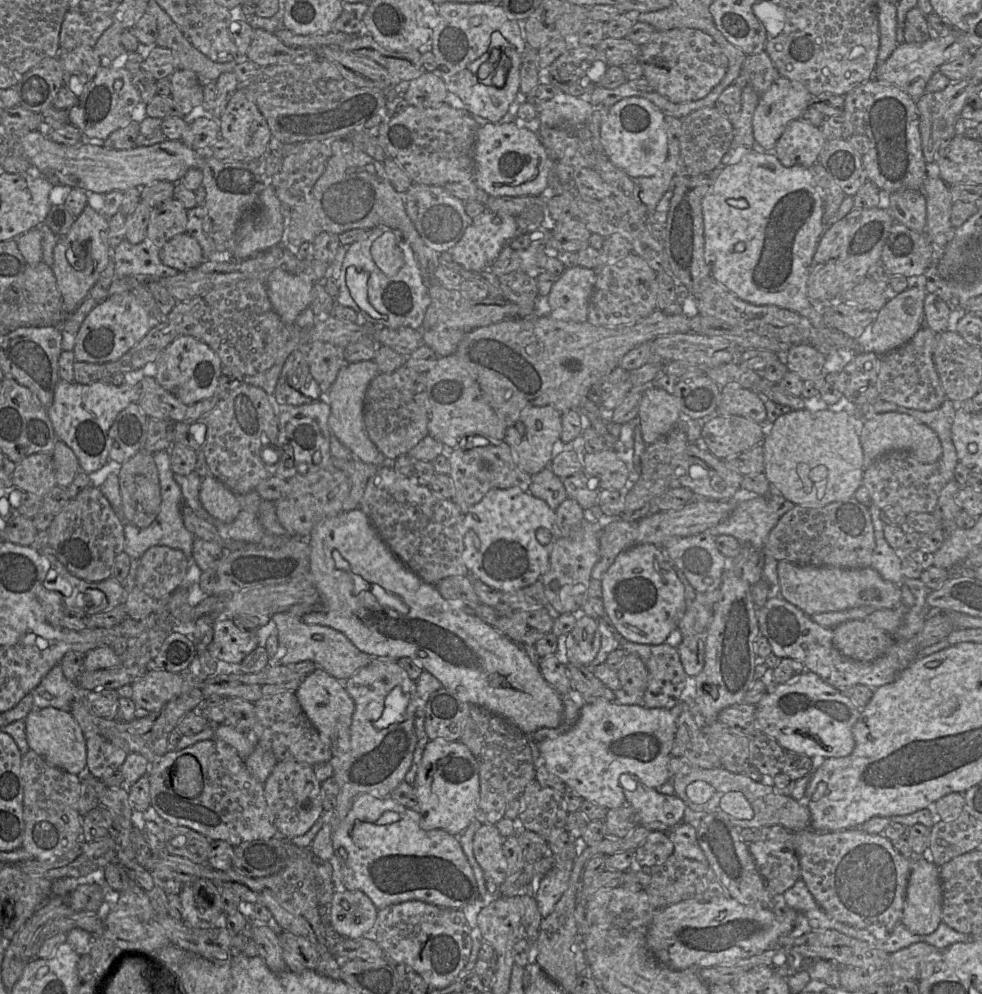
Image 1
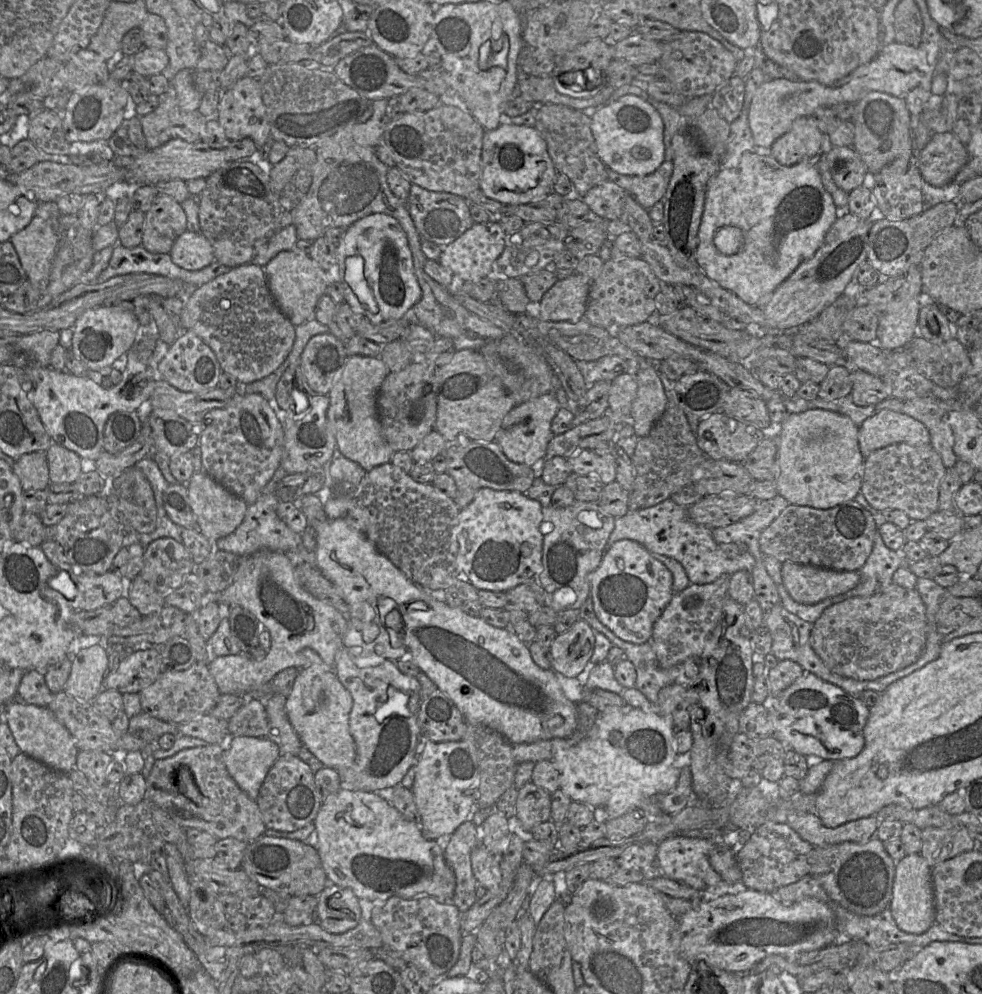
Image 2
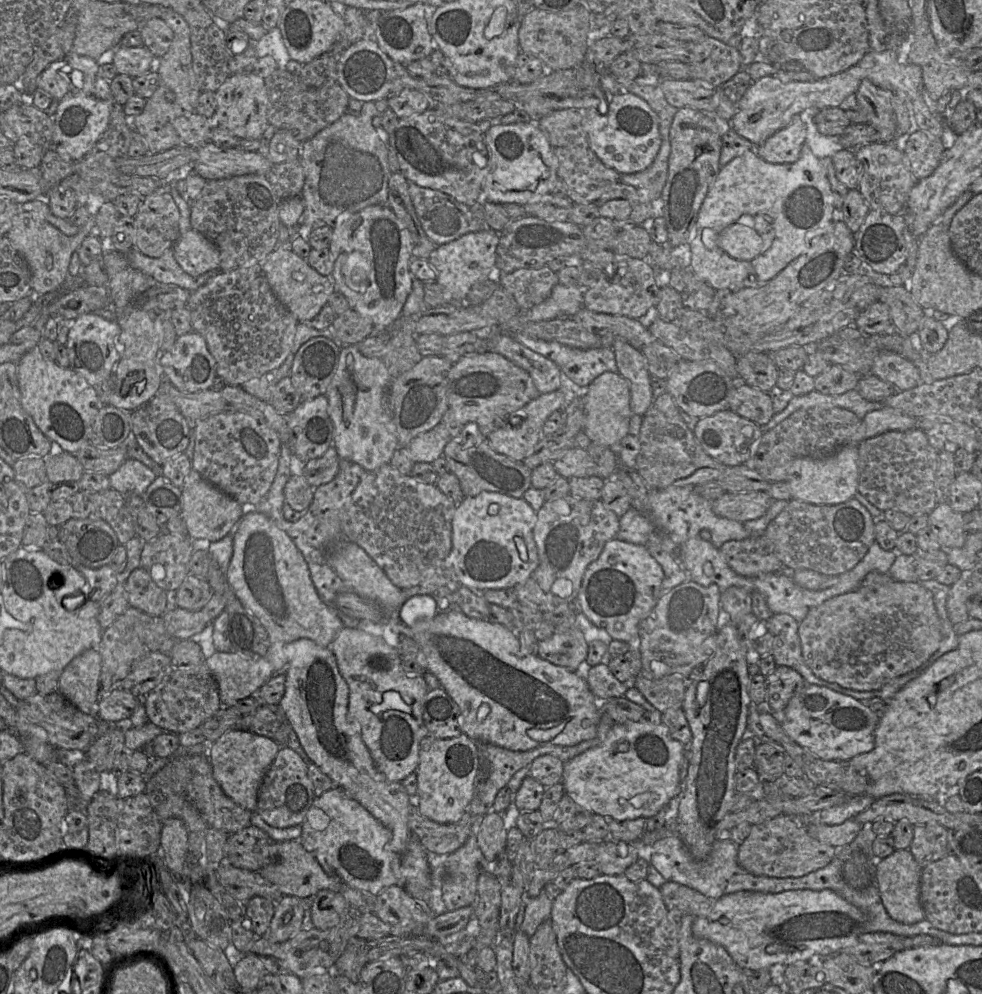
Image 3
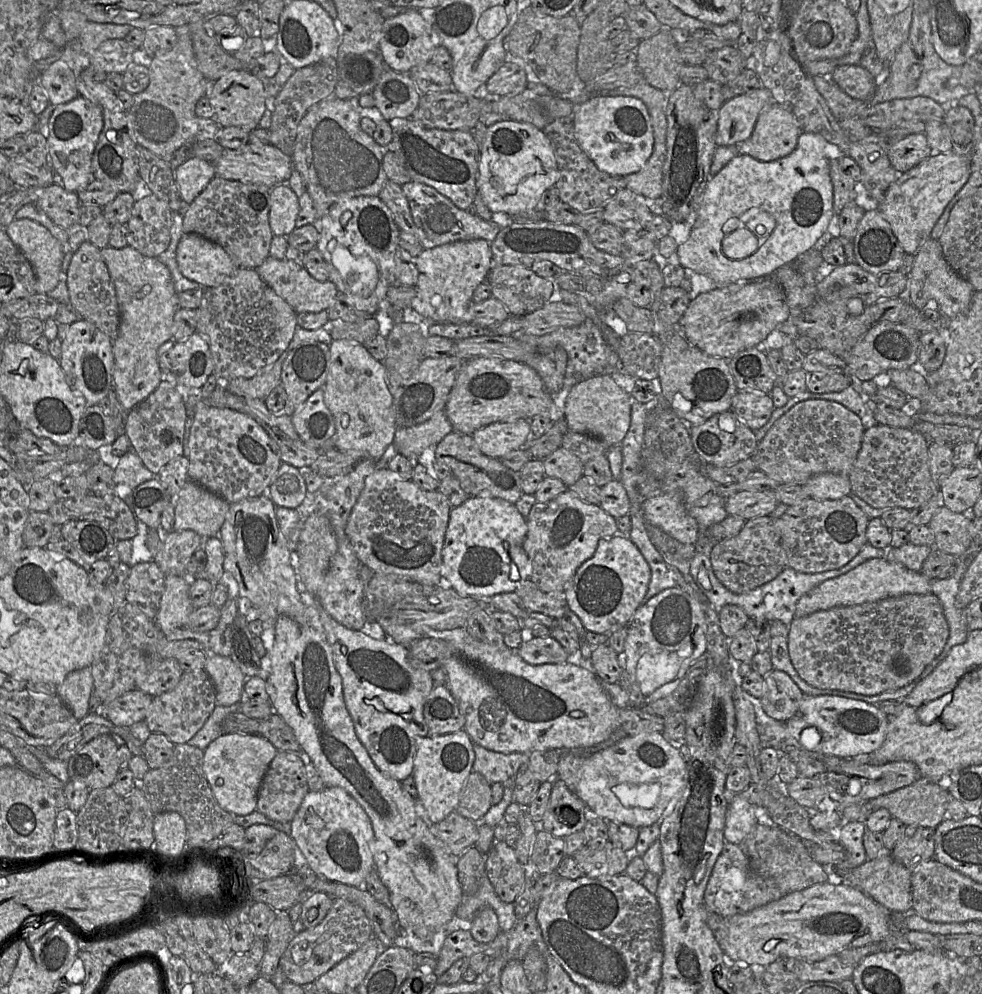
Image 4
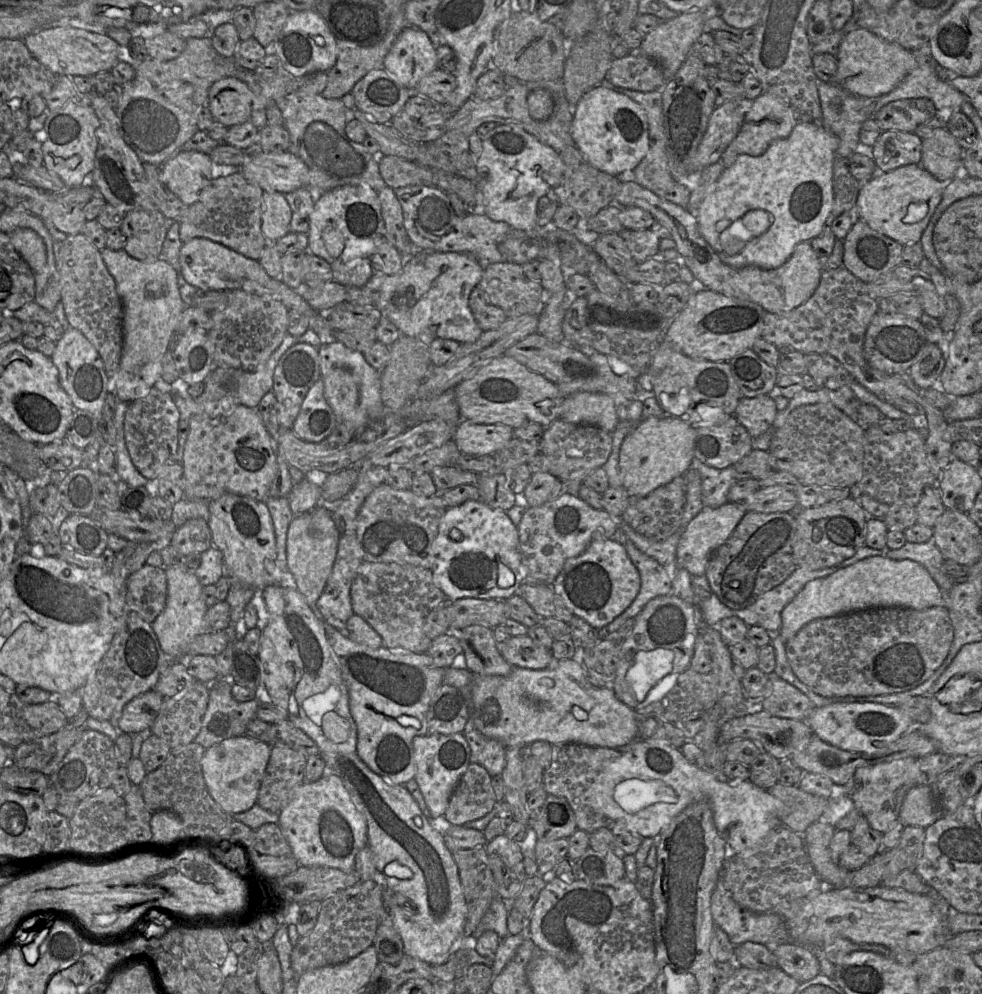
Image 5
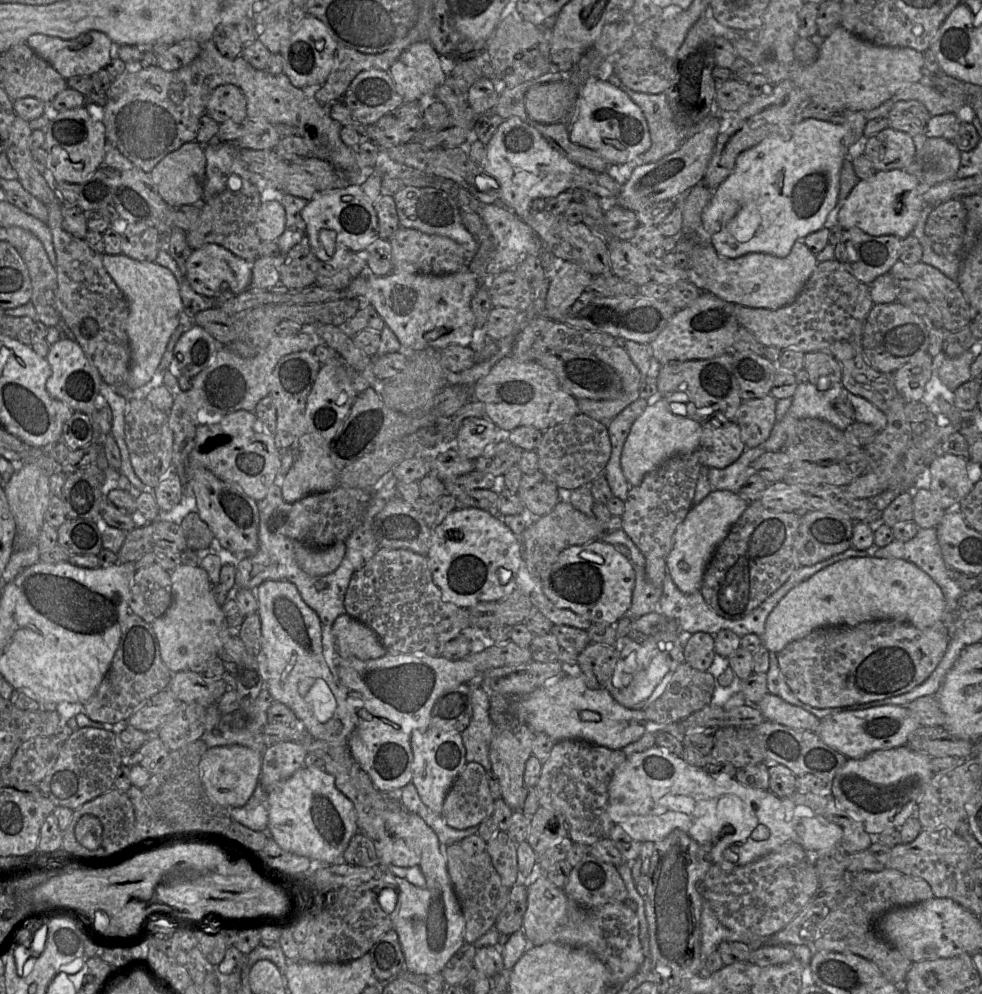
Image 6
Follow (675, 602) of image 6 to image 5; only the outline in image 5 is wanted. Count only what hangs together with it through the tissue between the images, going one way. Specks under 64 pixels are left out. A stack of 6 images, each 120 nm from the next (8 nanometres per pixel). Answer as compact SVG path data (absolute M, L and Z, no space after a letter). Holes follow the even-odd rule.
M683 568L672 572L671 594L692 604L699 613L699 619L707 626L717 627L719 622L733 616L733 611L721 603L712 592L704 575L694 576Z

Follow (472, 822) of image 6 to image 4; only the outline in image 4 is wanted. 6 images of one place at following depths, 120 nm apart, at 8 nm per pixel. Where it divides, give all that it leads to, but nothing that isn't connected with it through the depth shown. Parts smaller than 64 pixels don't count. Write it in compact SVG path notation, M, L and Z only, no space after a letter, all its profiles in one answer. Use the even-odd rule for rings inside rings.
M472 771L461 790L455 811L473 822L481 819L492 806L491 785L481 774Z

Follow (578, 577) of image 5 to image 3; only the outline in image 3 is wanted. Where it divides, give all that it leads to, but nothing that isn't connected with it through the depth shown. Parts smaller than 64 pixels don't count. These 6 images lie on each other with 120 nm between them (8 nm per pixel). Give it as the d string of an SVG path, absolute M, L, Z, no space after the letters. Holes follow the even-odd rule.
M614 538L608 541L597 560L586 568L576 600L581 612L614 640L638 640L639 625L648 617L662 595L664 572L643 545Z

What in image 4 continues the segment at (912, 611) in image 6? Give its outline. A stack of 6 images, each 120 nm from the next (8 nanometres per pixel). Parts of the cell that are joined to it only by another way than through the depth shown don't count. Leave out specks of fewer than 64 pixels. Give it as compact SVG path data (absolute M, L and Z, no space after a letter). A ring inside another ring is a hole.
M884 558L870 559L839 577L822 582L803 595L797 602L795 618L834 607L861 605L906 594L930 594L932 593L930 581L931 579L922 573L909 570L900 563L889 562Z

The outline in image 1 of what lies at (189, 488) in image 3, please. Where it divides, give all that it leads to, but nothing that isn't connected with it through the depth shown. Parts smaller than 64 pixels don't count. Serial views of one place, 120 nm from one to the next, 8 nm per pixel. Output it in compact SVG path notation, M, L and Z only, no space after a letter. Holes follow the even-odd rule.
M211 474L202 478L199 500L211 516L224 523L232 522L240 511L237 495Z

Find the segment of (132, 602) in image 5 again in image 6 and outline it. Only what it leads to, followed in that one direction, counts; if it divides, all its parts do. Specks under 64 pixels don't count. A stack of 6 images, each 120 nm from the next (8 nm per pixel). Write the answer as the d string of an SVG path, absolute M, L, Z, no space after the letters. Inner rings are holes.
M157 563L136 570L131 583L130 611L151 624L172 602L170 573Z

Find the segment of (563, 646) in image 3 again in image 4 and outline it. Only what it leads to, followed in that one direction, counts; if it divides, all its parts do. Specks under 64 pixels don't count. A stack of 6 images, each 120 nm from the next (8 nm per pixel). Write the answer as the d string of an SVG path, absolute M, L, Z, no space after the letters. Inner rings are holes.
M551 636L523 642L517 653L530 665L562 664L566 663L569 656L561 644Z

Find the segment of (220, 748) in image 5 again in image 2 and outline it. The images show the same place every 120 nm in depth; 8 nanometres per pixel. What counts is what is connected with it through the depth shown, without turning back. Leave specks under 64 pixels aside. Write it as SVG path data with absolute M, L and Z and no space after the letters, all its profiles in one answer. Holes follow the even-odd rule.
M231 736L224 745L223 761L239 788L256 800L269 769L279 756L278 745L266 737Z

